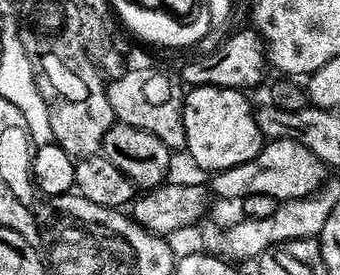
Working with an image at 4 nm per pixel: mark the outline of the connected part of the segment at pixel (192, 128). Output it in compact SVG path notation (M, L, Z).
M190 87L185 92L182 101L184 113L184 133L186 134L185 154L194 158L198 167L203 167L206 173L223 171L232 165L240 165L244 161L252 161L256 153L264 146L264 136L254 119L255 108L250 107L246 100L247 92L237 87Z

